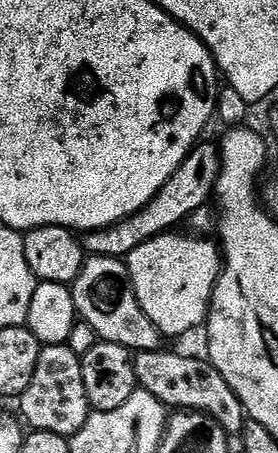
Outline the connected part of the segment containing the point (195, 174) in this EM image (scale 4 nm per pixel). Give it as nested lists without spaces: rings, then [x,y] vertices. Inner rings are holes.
[[[202,141],[193,147],[191,154],[176,169],[175,175],[159,190],[139,213],[133,213],[107,229],[94,230],[82,237],[86,255],[105,258],[125,258],[139,244],[172,231],[177,224],[182,225],[187,217],[201,205],[208,203],[217,189],[221,174],[220,147],[216,143]]]

